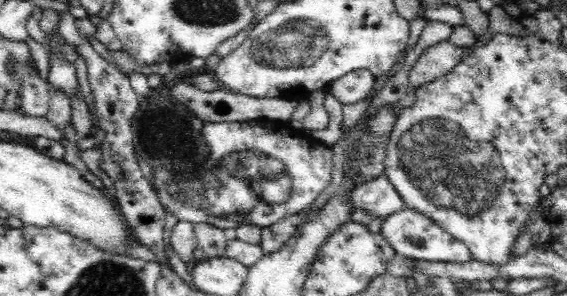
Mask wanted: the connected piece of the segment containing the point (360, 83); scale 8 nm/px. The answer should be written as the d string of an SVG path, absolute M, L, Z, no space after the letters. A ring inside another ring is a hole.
M361 68L334 80L329 90L341 104L355 104L368 97L375 81L376 76L370 70Z

